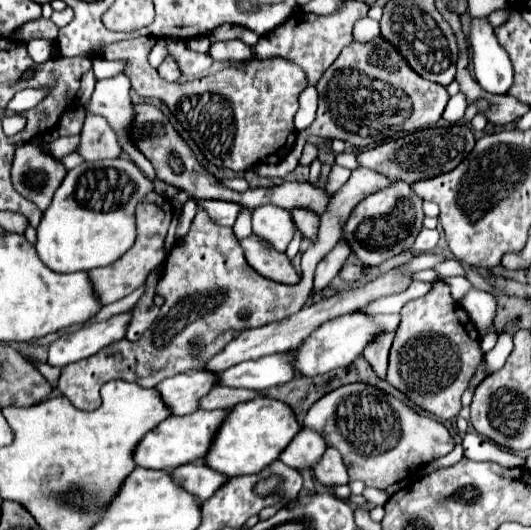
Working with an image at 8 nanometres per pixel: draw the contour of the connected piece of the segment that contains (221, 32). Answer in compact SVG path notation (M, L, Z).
M225 24L217 28L211 35L208 36L211 43L216 41L227 41L231 39L240 39L251 47L254 47L260 38L253 31L240 26Z

